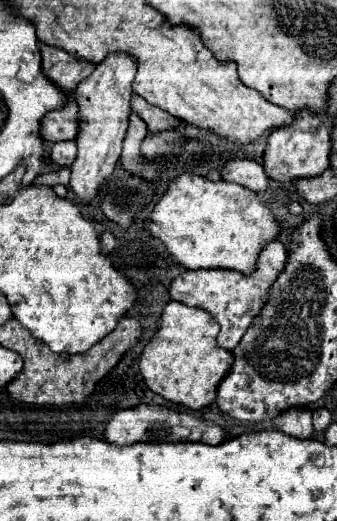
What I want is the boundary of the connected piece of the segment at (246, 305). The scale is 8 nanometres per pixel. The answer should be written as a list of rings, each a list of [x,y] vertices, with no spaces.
[[[270,240],[260,250],[260,260],[252,274],[242,274],[236,270],[222,270],[222,268],[186,270],[182,276],[172,280],[168,292],[172,300],[208,310],[220,324],[218,344],[226,350],[232,350],[244,336],[252,318],[260,312],[260,304],[264,304],[264,292],[268,292],[268,284],[276,280],[276,276],[280,274],[280,268],[284,268],[284,260],[286,260],[284,244],[280,240]]]

